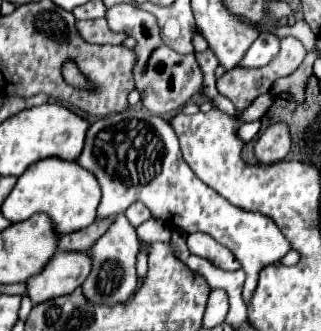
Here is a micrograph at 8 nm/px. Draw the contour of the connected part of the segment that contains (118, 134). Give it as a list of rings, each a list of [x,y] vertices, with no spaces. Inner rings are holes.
[[[126,109],[92,123],[78,163],[84,169],[90,169],[102,187],[98,219],[116,217],[134,201],[142,201],[154,217],[164,219],[172,229],[184,233],[202,231],[214,237],[220,245],[228,247],[246,273],[246,285],[242,291],[246,305],[252,301],[260,271],[278,263],[290,251],[290,243],[272,219],[258,211],[234,207],[222,195],[208,189],[208,185],[204,185],[184,163],[178,137],[168,119],[152,115],[146,109]]]

